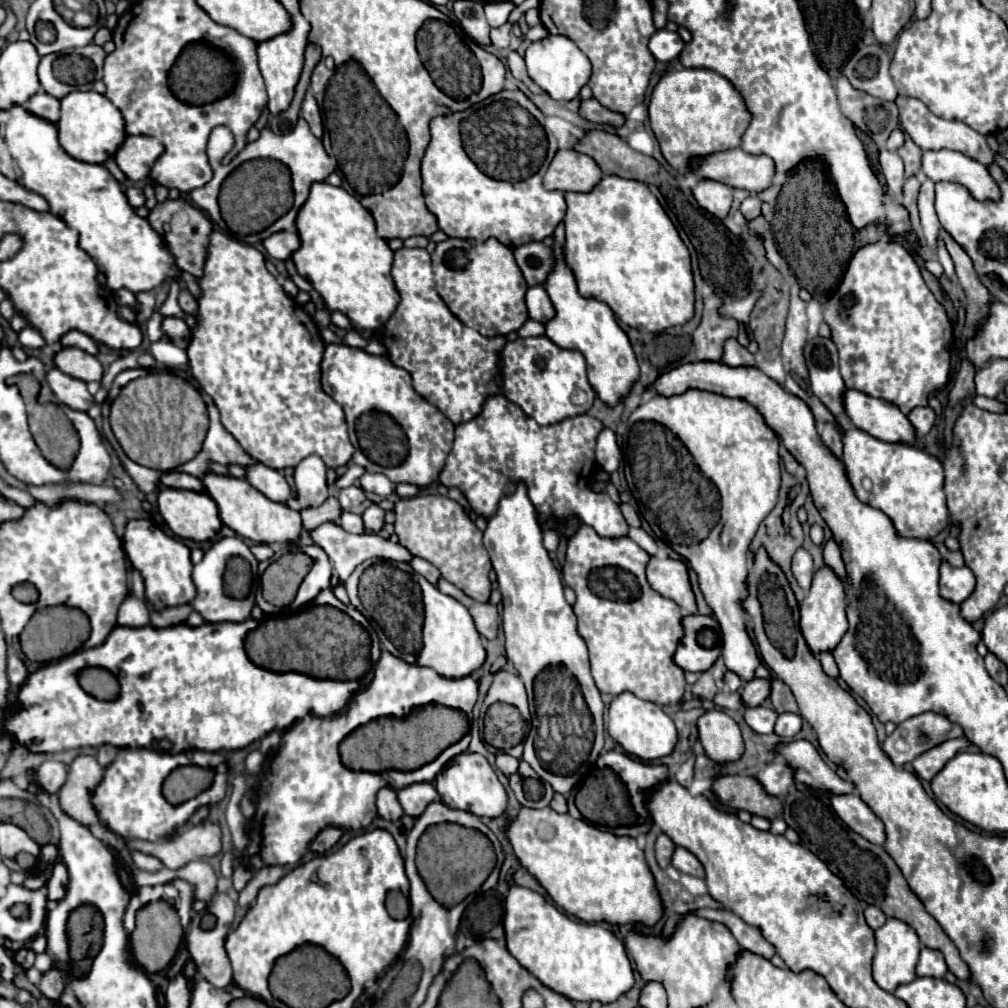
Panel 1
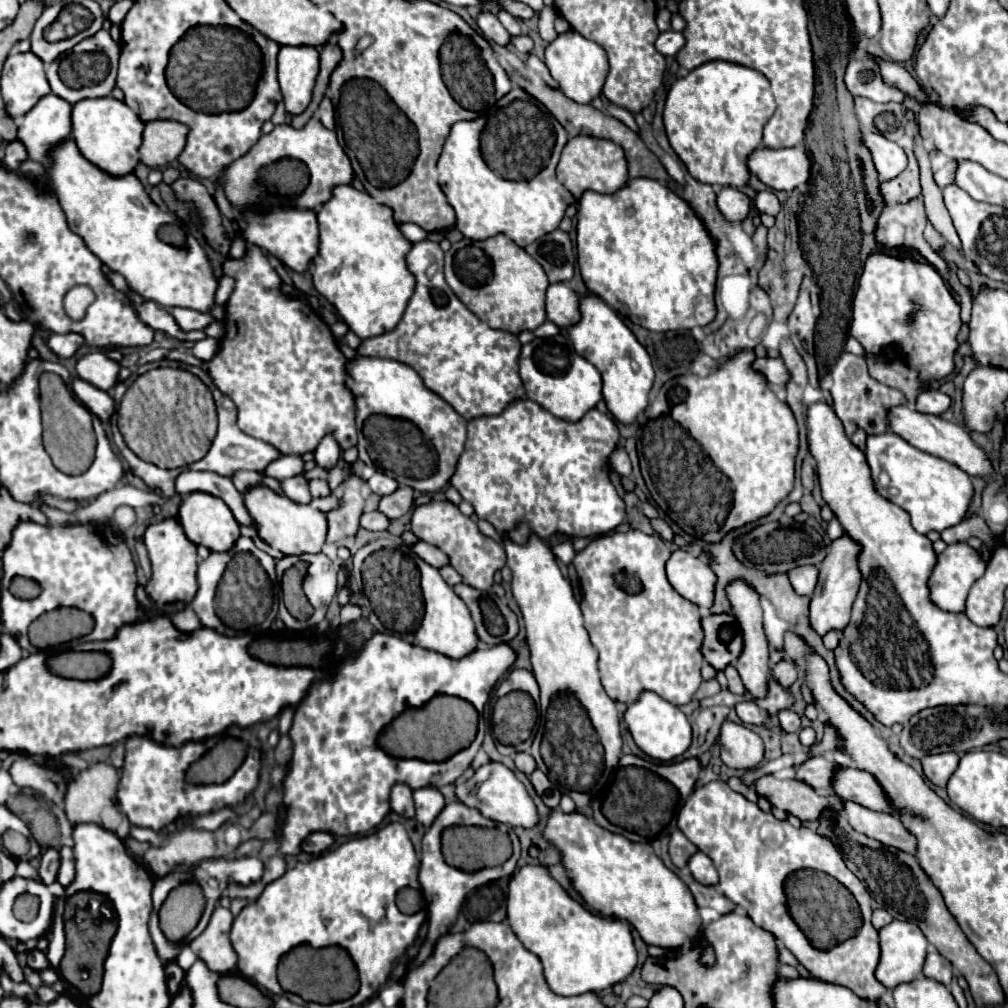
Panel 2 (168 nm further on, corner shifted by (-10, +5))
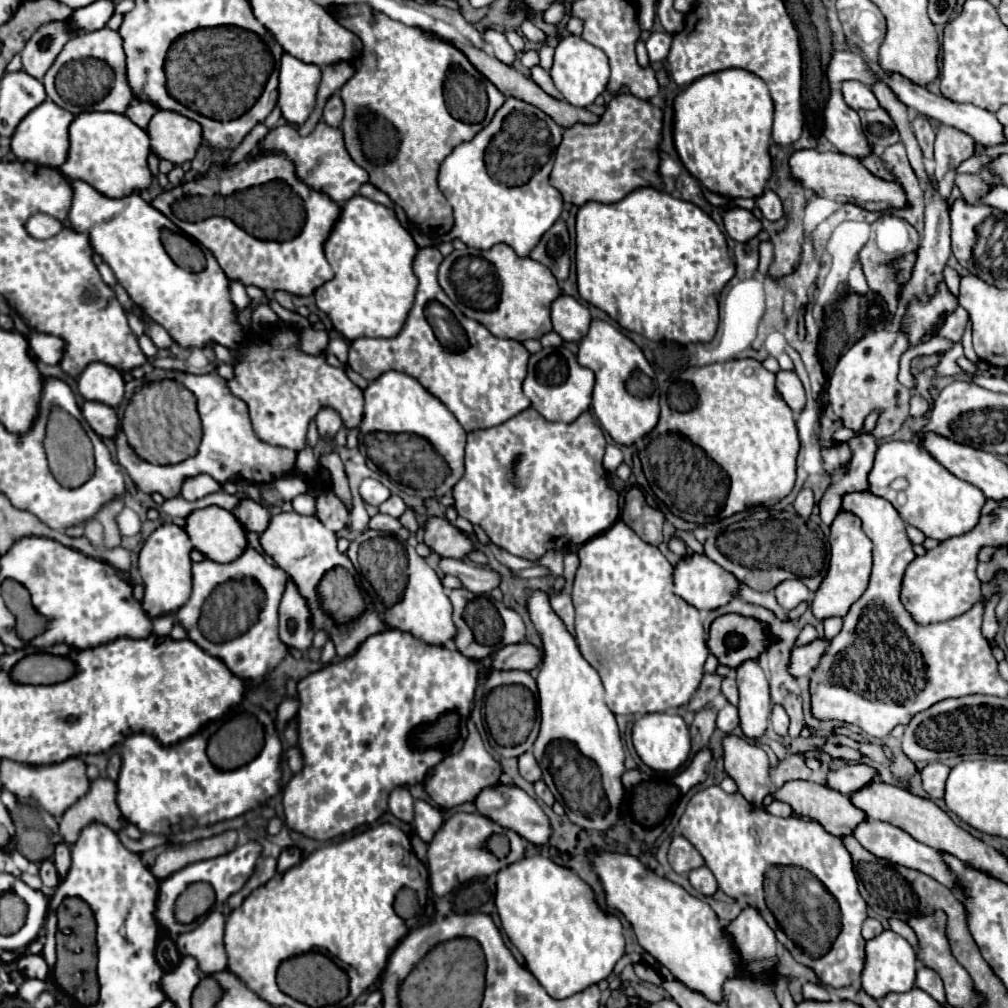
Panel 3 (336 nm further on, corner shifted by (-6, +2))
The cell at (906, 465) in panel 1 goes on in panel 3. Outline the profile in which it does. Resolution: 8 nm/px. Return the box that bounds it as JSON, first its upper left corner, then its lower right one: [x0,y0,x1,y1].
[869,441,987,541]

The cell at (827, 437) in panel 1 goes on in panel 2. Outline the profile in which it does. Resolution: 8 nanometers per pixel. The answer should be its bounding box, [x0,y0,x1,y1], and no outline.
[831,352,907,435]

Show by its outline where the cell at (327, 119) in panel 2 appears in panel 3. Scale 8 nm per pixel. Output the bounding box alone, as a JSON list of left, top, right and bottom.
[323,93,343,127]

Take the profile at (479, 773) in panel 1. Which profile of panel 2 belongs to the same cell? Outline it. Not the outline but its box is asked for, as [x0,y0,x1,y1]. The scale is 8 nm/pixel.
[455,762,537,828]

